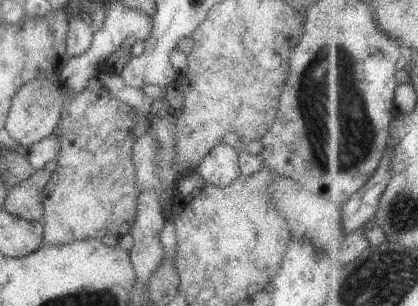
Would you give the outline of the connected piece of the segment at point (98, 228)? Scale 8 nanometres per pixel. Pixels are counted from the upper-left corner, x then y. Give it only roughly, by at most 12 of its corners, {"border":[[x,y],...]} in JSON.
{"border":[[63,96],[42,244],[128,234],[137,112]]}

